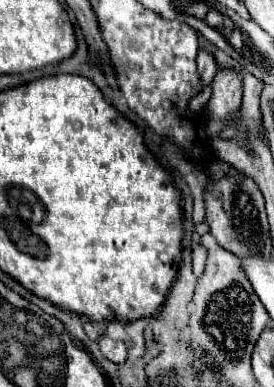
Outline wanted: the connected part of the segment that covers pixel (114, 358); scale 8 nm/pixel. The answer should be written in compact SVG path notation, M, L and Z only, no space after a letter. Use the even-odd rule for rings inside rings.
M102 337L98 341L98 345L100 345L100 351L104 353L104 357L108 361L112 361L112 363L124 363L126 361L128 351L126 351L126 345L122 341L114 341L110 337Z

